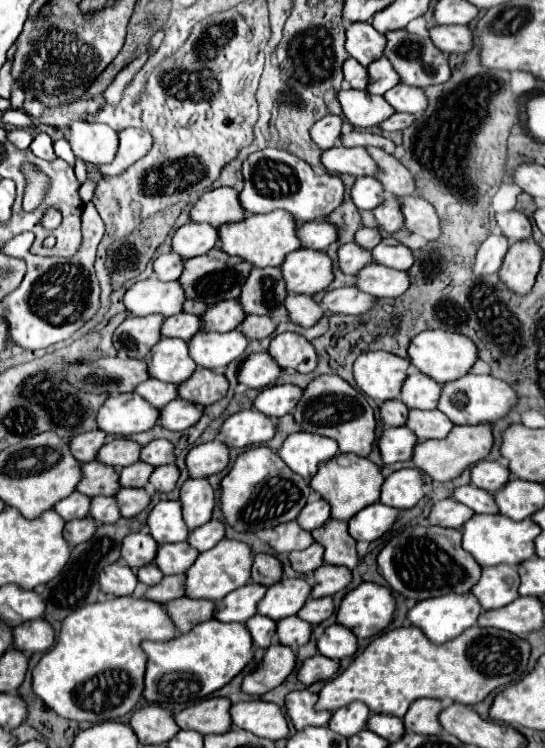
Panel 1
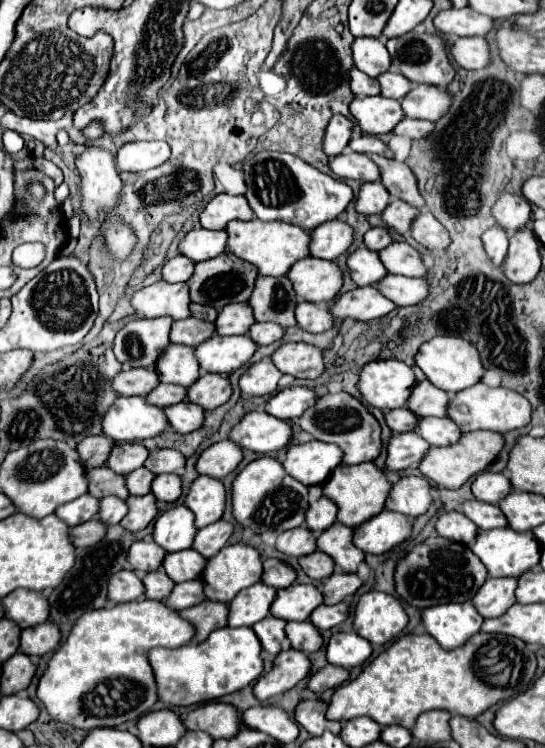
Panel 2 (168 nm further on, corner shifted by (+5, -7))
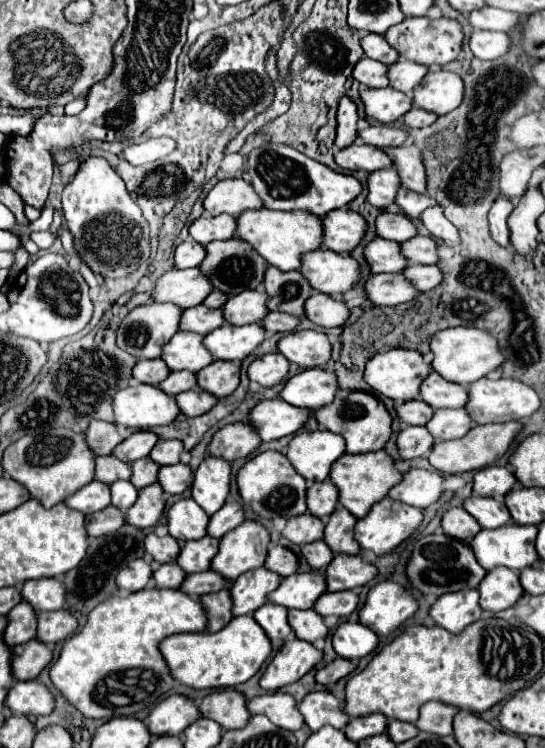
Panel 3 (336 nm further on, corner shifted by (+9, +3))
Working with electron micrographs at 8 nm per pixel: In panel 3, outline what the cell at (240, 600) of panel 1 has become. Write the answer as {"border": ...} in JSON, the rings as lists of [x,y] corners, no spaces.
{"border":[[[255,568],[241,574],[231,588],[233,616],[253,614],[257,608],[267,604],[267,594],[273,592],[279,584],[281,576],[267,568]]]}

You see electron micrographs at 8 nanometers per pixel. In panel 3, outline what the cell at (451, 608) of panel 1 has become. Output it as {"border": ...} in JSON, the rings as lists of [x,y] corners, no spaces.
{"border":[[[461,590],[443,594],[431,606],[429,616],[437,626],[449,630],[451,634],[461,634],[469,624],[477,622],[483,616],[483,610],[479,606],[479,592]]]}

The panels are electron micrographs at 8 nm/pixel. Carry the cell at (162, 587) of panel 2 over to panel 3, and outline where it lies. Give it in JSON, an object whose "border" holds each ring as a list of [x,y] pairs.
{"border":[[[173,562],[173,564],[161,564],[155,572],[153,578],[157,582],[157,588],[179,588],[181,582],[185,580],[185,572]]]}

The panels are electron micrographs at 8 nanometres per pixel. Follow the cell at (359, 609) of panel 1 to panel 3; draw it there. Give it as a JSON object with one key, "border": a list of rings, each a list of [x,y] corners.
{"border":[[[385,580],[373,586],[365,606],[359,610],[359,622],[379,636],[393,634],[419,608],[413,594],[397,582]]]}

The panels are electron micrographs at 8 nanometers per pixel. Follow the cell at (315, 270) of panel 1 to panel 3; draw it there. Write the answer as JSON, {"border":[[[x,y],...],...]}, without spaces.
{"border":[[[315,250],[303,256],[301,274],[307,276],[311,286],[325,294],[345,294],[361,276],[361,266],[349,254],[337,254],[331,250]]]}

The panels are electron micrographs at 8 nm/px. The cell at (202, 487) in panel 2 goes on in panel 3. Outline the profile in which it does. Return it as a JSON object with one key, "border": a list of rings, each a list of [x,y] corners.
{"border":[[[207,456],[195,472],[191,486],[193,500],[213,516],[227,500],[231,488],[231,464],[223,458]]]}

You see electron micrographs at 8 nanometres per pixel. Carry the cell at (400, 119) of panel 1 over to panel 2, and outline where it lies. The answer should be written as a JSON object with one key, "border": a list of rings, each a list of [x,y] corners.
{"border":[[[403,118],[403,120],[393,128],[393,134],[401,134],[401,136],[409,136],[409,138],[417,140],[417,138],[427,136],[427,134],[431,132],[431,128],[433,128],[433,122]]]}

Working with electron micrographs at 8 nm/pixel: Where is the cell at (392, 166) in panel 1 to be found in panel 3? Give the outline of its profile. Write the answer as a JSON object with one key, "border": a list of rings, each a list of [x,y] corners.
{"border":[[[411,144],[411,146],[399,146],[399,148],[391,148],[385,150],[387,154],[391,154],[395,168],[401,176],[401,186],[413,190],[413,192],[427,192],[427,178],[425,178],[425,164],[423,164],[423,156],[421,150]]]}

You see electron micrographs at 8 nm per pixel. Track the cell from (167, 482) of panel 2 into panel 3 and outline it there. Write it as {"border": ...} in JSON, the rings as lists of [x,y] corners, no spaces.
{"border":[[[187,464],[161,466],[159,484],[167,494],[183,494],[193,484],[193,472]]]}

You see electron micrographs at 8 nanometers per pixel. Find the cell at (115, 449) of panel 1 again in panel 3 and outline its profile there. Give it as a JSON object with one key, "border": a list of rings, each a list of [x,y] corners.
{"border":[[[139,430],[133,432],[129,438],[125,438],[117,448],[115,448],[115,456],[121,458],[123,462],[135,462],[139,458],[147,458],[151,448],[157,444],[159,436],[155,432],[149,430]]]}

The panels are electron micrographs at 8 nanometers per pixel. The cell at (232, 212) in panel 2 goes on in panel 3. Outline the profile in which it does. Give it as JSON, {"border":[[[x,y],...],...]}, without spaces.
{"border":[[[233,178],[217,182],[213,190],[207,194],[203,206],[211,216],[231,214],[237,218],[245,210],[261,208],[263,200],[257,196],[251,182],[245,182],[243,178]]]}

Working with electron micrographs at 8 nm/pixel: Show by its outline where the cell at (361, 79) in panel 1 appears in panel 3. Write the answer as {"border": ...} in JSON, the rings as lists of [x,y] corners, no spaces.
{"border":[[[361,58],[353,70],[353,76],[357,82],[369,86],[369,88],[385,88],[389,86],[389,78],[387,78],[387,66],[379,64],[371,58]]]}

